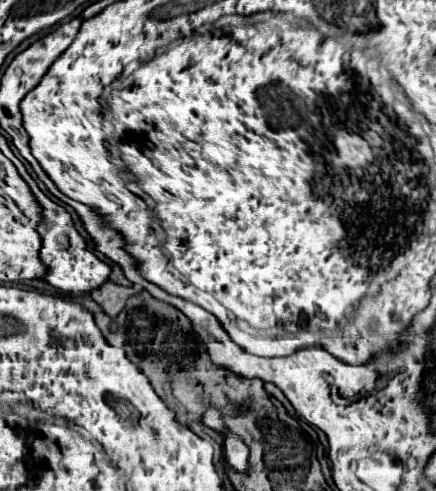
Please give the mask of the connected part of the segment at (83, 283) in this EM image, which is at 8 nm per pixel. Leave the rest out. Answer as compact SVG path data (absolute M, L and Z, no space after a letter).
M35 182L31 184L31 192L35 194L35 198L39 200L39 204L45 208L43 210L43 216L45 220L37 227L37 231L43 236L43 248L41 248L41 260L49 266L49 274L47 274L47 282L65 292L65 294L87 294L87 292L93 292L97 288L103 286L103 282L109 280L111 276L111 266L103 260L99 260L93 252L87 250L87 244L85 244L85 238L77 232L73 220L71 220L71 214L67 212L65 206L53 202L43 190L41 190L41 184Z

